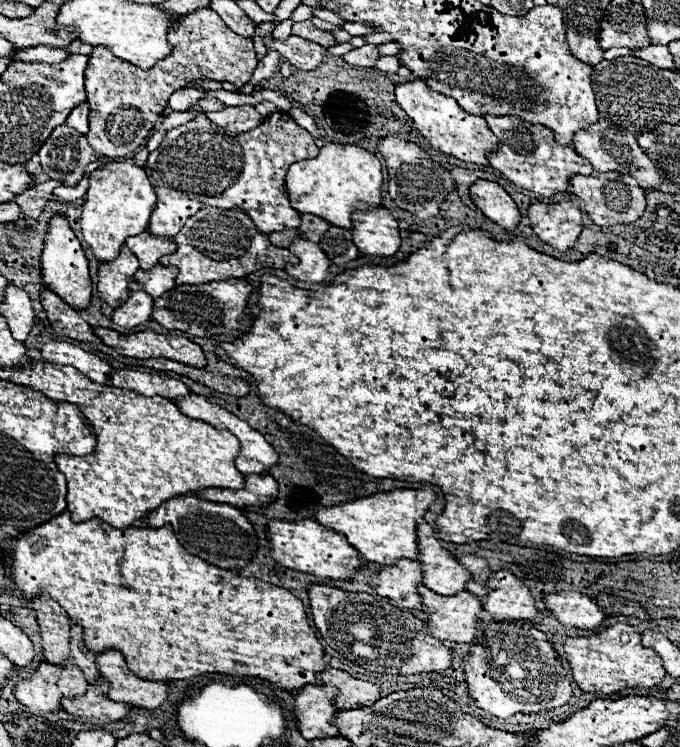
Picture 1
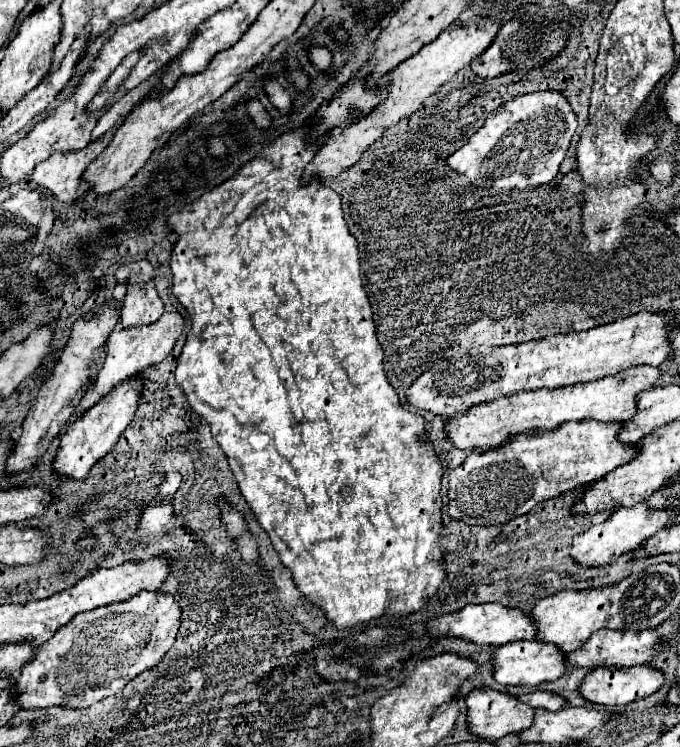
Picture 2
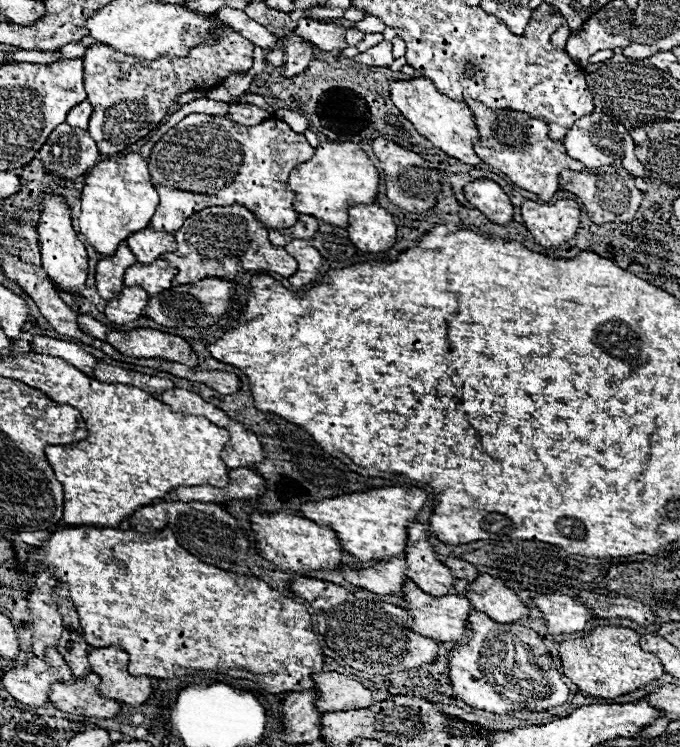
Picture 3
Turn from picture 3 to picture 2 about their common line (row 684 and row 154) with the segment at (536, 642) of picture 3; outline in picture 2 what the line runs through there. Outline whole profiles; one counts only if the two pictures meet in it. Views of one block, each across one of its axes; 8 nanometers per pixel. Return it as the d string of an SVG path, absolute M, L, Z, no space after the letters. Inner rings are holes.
M554 90L524 94L514 100L508 100L496 112L488 114L486 124L460 150L456 150L446 160L446 164L450 168L456 168L458 174L474 180L476 186L484 184L482 180L484 178L488 180L490 174L494 174L496 180L498 178L510 180L516 188L538 186L558 172L562 160L566 158L566 150L570 146L576 128L578 118L568 100L564 98L564 94ZM536 148L538 152L544 150L546 156L534 160L532 154ZM522 156L526 158L522 160Z

